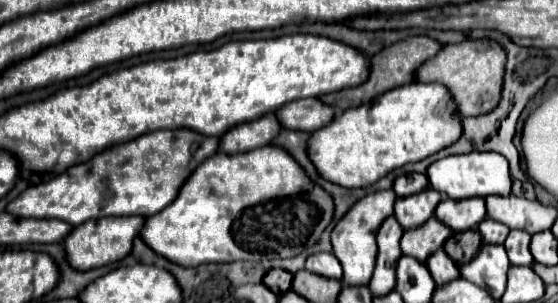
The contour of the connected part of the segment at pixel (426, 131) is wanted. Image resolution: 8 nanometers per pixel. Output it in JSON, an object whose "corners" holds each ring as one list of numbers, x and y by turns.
{"corners":[[416,81,410,85,390,89,388,93,382,93,372,101,370,109,368,105,360,105,334,117,330,125,312,133,308,141,308,155,324,179,338,183,342,187,370,187,378,179,386,177,390,171,400,169,406,163,422,161,446,149,448,145,452,145,452,141,458,141,462,133,460,121,462,117,456,109,456,103,444,85]]}

